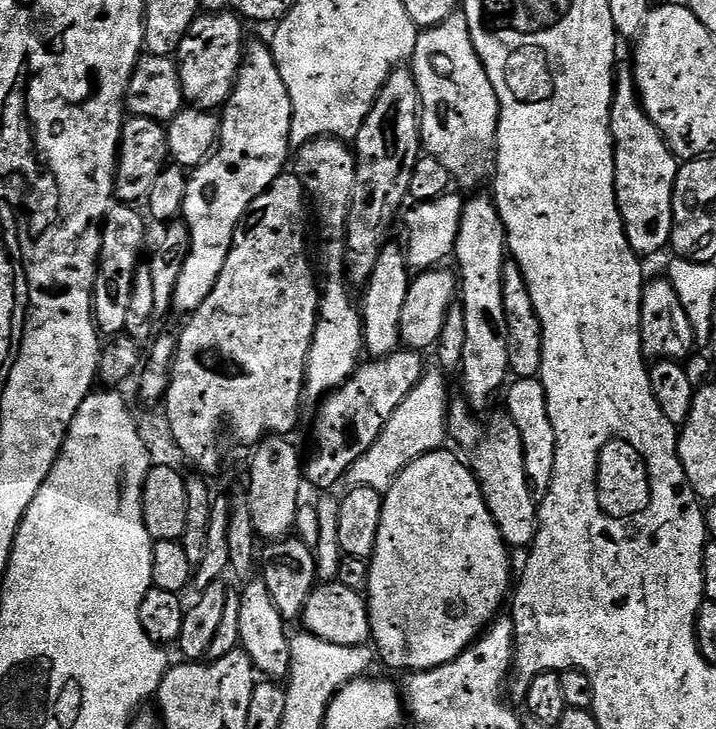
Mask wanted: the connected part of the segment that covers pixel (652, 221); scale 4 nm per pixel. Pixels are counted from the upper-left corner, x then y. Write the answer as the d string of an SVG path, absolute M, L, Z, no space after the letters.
M617 67L612 90L612 145L614 146L614 186L618 210L626 230L626 238L637 256L647 258L669 247L672 238L672 203L674 182L680 173L678 157L668 149L664 135L640 101L636 74L631 67Z

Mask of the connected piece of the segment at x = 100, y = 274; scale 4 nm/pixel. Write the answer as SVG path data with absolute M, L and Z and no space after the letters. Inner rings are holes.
M116 202L109 208L108 217L104 220L100 262L96 266L96 281L92 291L92 316L96 320L97 329L108 338L119 337L126 329L126 310L130 310L132 283L136 269L141 267L140 255L148 240L145 217L142 212L140 217L139 211L139 207Z

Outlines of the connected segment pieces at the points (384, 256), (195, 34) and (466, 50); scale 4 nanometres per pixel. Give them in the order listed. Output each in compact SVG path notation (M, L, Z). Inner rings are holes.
M389 242L378 257L378 266L369 278L362 300L362 319L364 321L364 352L369 357L379 358L397 351L401 347L400 323L402 306L406 306L406 294L410 283L410 269L405 249ZM409 275L409 276L408 276ZM370 354L370 355L369 355Z
M231 10L201 14L190 26L174 57L187 107L210 113L223 109L244 62L246 39L243 26L241 17Z
M457 14L446 18L442 23L433 26L433 28L423 29L417 38L417 46L413 50L410 67L414 78L418 82L418 94L420 95L420 143L423 151L427 155L438 158L438 162L442 162L442 166L446 166L446 170L450 170L452 179L457 185L461 184L464 188L476 188L479 184L486 183L487 180L489 183L496 175L496 131L500 121L500 103L494 94L494 86L490 86L490 78L474 50L474 42L470 38L470 26L466 22L466 18L462 14Z

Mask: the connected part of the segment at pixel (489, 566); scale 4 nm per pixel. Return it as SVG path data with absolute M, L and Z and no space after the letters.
M444 451L427 452L425 456L419 456L414 462L407 464L396 476L394 486L390 486L390 490L383 493L382 526L378 526L378 542L374 546L369 563L369 586L366 591L366 599L372 627L371 643L381 661L385 660L392 668L405 668L405 673L408 674L429 672L432 668L442 666L446 662L454 662L454 658L461 656L475 640L479 640L484 629L497 619L498 613L501 611L499 608L503 604L505 607L510 596L510 589L514 584L512 560L508 557L510 549L504 543L502 534L486 506L484 491L481 490L471 467L463 459L460 461L455 456L455 454L457 455L455 451L452 451L453 453Z

